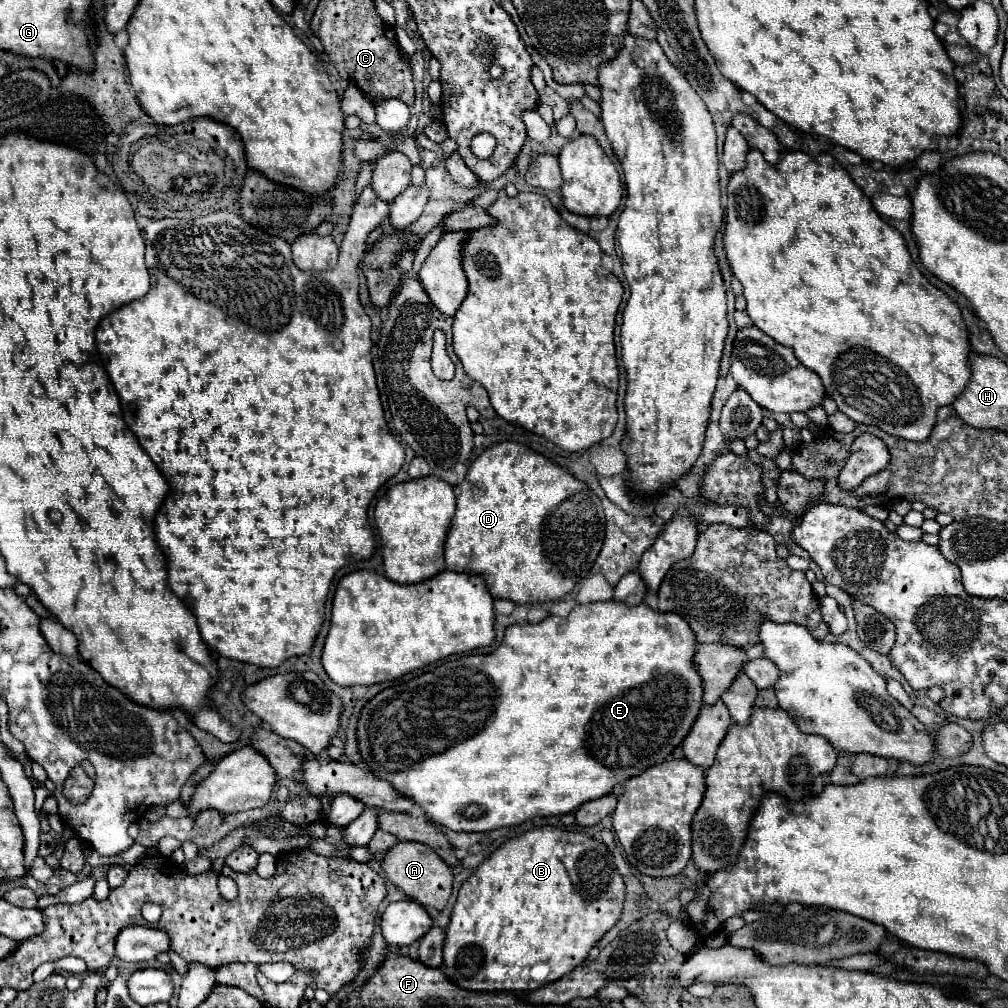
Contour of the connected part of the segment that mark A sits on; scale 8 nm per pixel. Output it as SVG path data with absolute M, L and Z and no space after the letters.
M399 842L395 844L385 860L383 860L383 870L387 878L403 890L409 898L417 900L419 904L435 910L443 910L445 904L449 902L449 896L453 892L453 872L451 868L435 854L433 848L421 844L421 842Z

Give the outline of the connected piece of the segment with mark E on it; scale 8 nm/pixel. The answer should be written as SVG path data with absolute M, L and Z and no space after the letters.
M615 600L577 604L567 618L549 616L539 624L527 622L523 626L509 626L503 644L491 654L475 654L449 660L431 672L379 692L359 716L359 752L371 774L393 784L399 794L421 806L433 822L457 832L487 832L503 826L517 826L535 816L569 814L575 812L581 804L613 792L613 788L623 780L639 776L643 770L661 764L685 740L699 716L699 710L703 708L703 684L701 676L697 676L697 668L693 668L693 652L697 652L697 640L681 616L671 612L655 612L647 604L623 606Z

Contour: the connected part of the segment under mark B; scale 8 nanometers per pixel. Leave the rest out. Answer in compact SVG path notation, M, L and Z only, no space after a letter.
M543 826L543 828L529 830L517 838L511 838L499 850L495 850L487 860L483 860L483 864L475 870L475 874L461 886L459 896L453 906L449 926L445 928L443 966L441 968L445 970L445 976L449 982L457 984L459 988L467 988L471 992L533 992L539 986L553 982L583 964L589 950L597 944L597 940L601 940L603 934L619 920L621 910L623 910L623 900L625 900L625 884L623 884L619 870L615 868L613 854L609 854L605 844L601 844L581 832L559 830L555 826Z

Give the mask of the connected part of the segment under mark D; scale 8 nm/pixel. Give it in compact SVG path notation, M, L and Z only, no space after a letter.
M499 442L491 448L487 448L469 468L463 484L457 486L459 490L459 496L457 496L457 512L455 512L455 518L453 518L453 524L451 524L451 530L447 534L447 542L445 542L445 562L447 562L447 568L453 570L453 572L465 572L465 574L479 574L491 596L493 598L507 598L507 600L513 600L515 604L541 604L541 602L551 602L551 600L559 600L563 598L565 594L569 594L577 582L581 582L597 554L601 552L601 546L603 546L603 540L605 540L605 514L603 514L603 508L601 508L601 500L597 498L597 494L587 486L583 484L581 480L577 482L577 478L567 472L565 468L549 462L545 456L533 452L531 448L523 446L523 444L517 444L517 442Z

